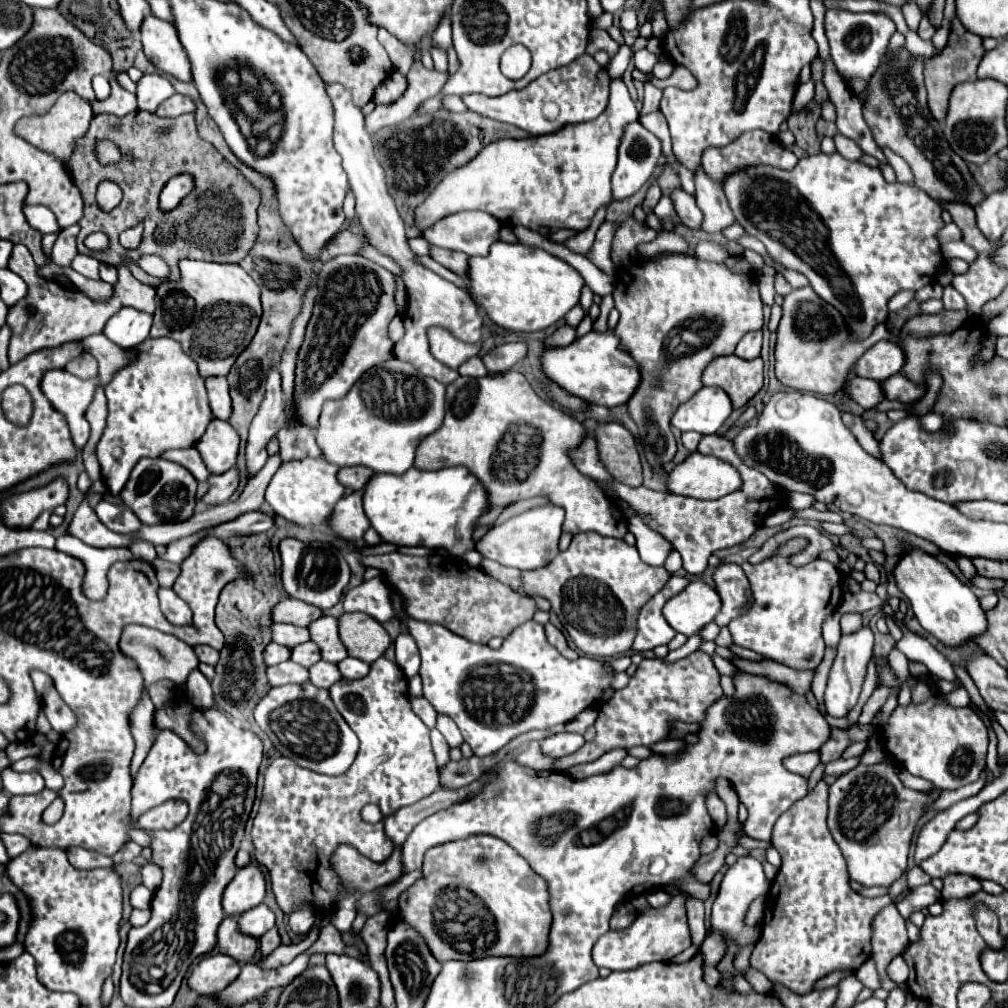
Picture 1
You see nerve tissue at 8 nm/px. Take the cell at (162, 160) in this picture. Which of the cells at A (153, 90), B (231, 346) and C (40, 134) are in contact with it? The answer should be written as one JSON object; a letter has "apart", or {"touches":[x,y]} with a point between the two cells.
{"A":{"touches":[146,111]},"B":{"touches":[198,260]},"C":{"touches":[79,140]}}

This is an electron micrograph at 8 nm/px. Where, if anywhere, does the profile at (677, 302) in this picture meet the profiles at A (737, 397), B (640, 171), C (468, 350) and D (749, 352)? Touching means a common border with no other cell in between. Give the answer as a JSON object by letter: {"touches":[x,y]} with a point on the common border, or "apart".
{"A":{"touches":[710,364]},"B":"apart","C":"apart","D":{"touches":[743,336]}}

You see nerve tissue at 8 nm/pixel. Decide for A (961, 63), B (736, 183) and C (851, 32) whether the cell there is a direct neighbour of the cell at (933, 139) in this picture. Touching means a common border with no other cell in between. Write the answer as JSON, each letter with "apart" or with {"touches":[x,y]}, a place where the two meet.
{"A":{"touches":[926,95]},"B":{"touches":[927,193]},"C":{"touches":[876,67]}}

